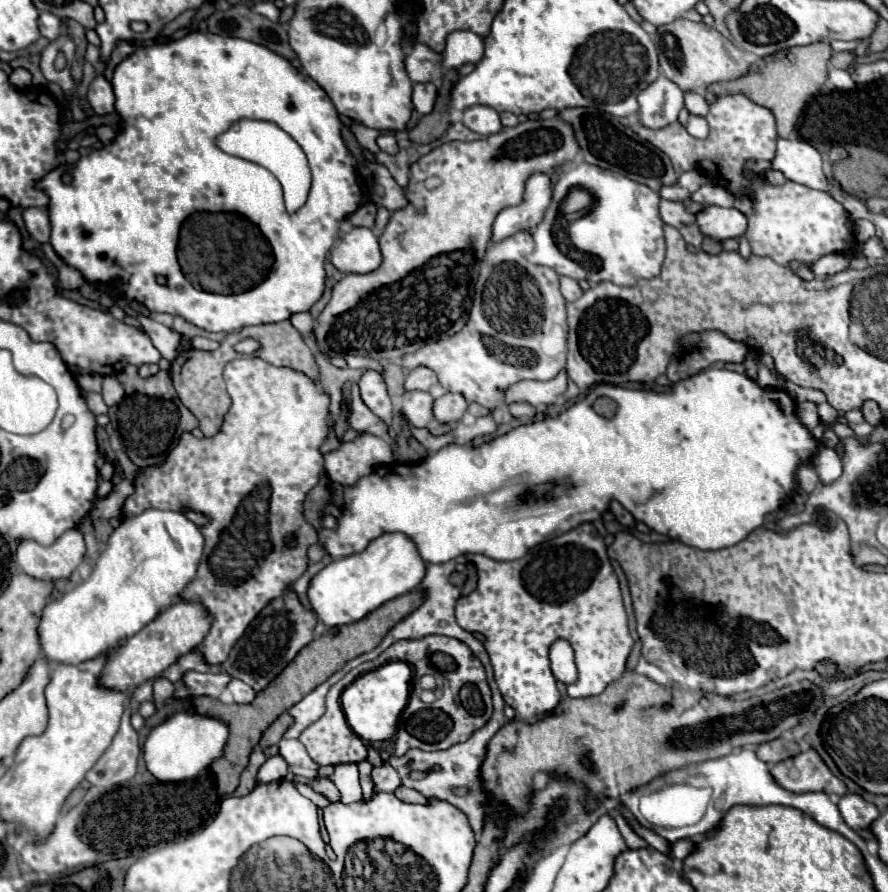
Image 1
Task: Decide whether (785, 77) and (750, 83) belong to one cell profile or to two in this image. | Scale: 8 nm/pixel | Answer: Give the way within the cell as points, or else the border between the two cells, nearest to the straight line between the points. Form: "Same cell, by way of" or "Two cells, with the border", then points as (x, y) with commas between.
Same cell, by way of (768, 83)

